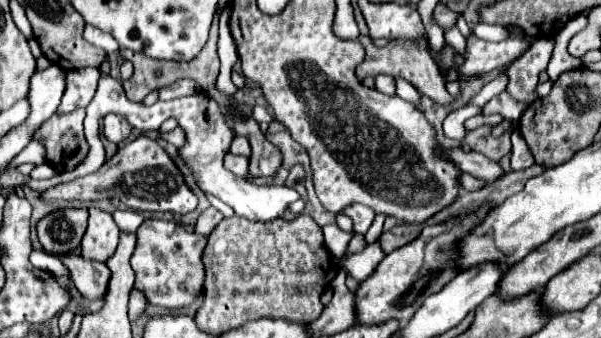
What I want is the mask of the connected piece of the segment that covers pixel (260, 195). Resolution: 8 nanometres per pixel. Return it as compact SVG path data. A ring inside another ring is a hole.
M101 76L99 88L95 92L95 98L87 106L85 140L89 144L89 154L85 156L83 164L79 168L75 168L73 172L59 174L55 178L37 181L30 179L25 186L32 190L44 191L49 186L55 186L55 184L61 184L61 182L69 182L69 180L75 180L75 178L81 178L81 176L87 176L87 174L99 170L103 166L103 162L105 162L105 150L101 146L101 138L99 138L97 130L99 130L101 120L109 112L121 112L141 132L143 132L143 128L145 128L145 132L153 130L153 128L159 128L161 122L165 122L169 118L175 118L179 122L179 128L183 128L183 132L185 132L185 146L179 148L179 156L193 170L193 176L195 176L199 188L203 192L209 192L209 194L217 196L225 204L229 204L235 210L237 216L243 216L247 220L263 220L263 222L265 220L273 220L277 216L283 216L283 212L287 210L287 206L291 202L299 200L299 194L293 188L287 188L287 186L257 186L251 180L241 180L233 172L223 168L223 158L229 152L229 146L231 146L231 142L235 138L235 132L227 126L227 122L223 120L223 114L219 112L217 102L211 100L207 96L207 92L201 90L201 92L197 92L193 96L185 96L185 98L177 98L177 100L169 100L169 102L157 102L155 106L147 108L145 104L131 102L125 96L123 84L119 80L115 80L115 78L111 78L111 76Z

